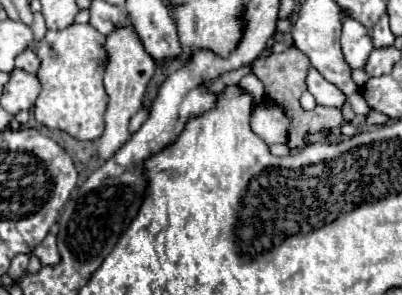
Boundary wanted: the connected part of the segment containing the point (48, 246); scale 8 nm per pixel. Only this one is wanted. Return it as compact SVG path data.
M48 234L44 238L42 244L38 244L32 252L34 256L38 256L38 260L48 266L48 264L58 264L60 262L60 256L58 256L58 248L56 248L56 236L54 234Z

